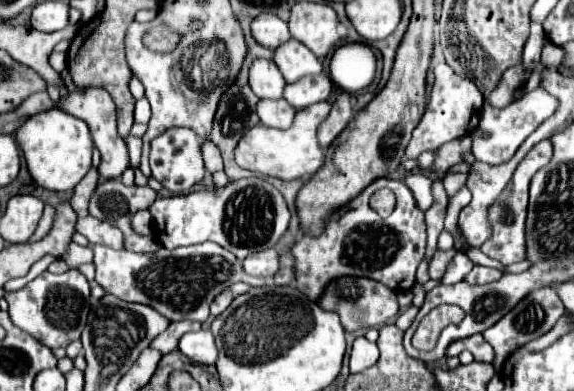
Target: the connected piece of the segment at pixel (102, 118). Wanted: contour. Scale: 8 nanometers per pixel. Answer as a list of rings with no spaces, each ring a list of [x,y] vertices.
[[[88,87],[88,89],[84,89],[84,93],[70,93],[64,101],[58,103],[58,107],[64,111],[70,111],[74,117],[80,117],[88,125],[94,145],[98,147],[98,151],[102,155],[98,173],[104,179],[120,179],[122,173],[130,167],[130,159],[128,159],[126,141],[116,133],[116,107],[114,107],[114,101],[108,95],[108,91],[98,89],[98,87]]]

